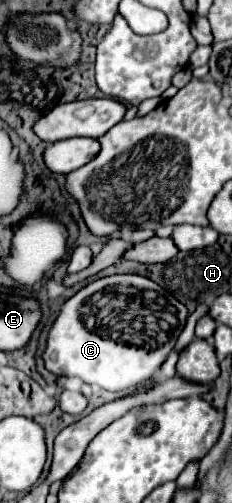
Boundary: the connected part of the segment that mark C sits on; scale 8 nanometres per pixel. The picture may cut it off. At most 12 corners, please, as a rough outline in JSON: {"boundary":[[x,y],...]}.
{"boundary":[[145,276],[99,278],[61,306],[43,362],[135,390],[187,308]]}

